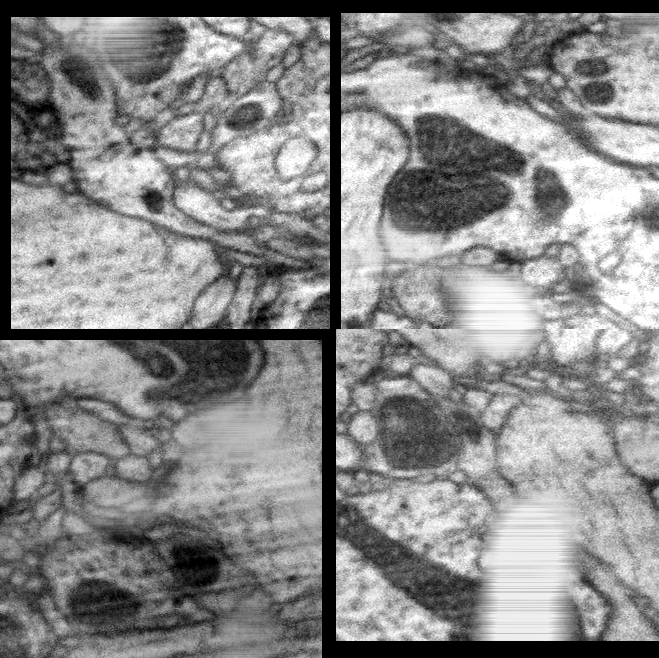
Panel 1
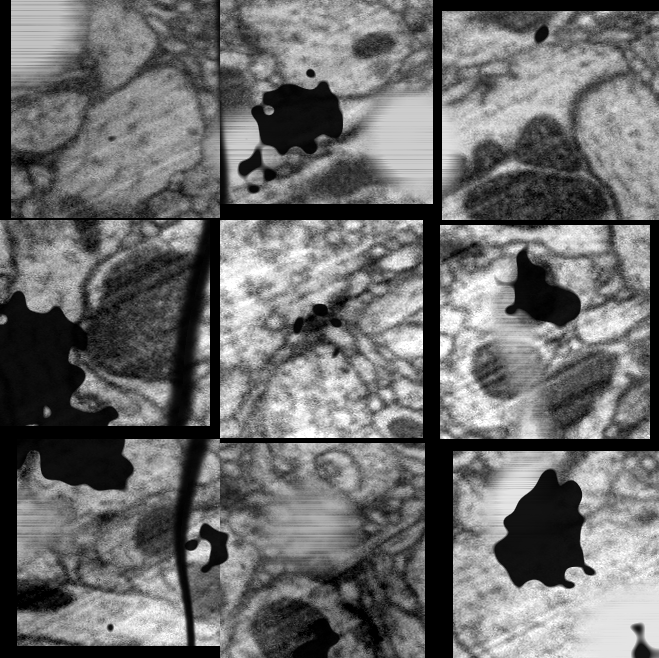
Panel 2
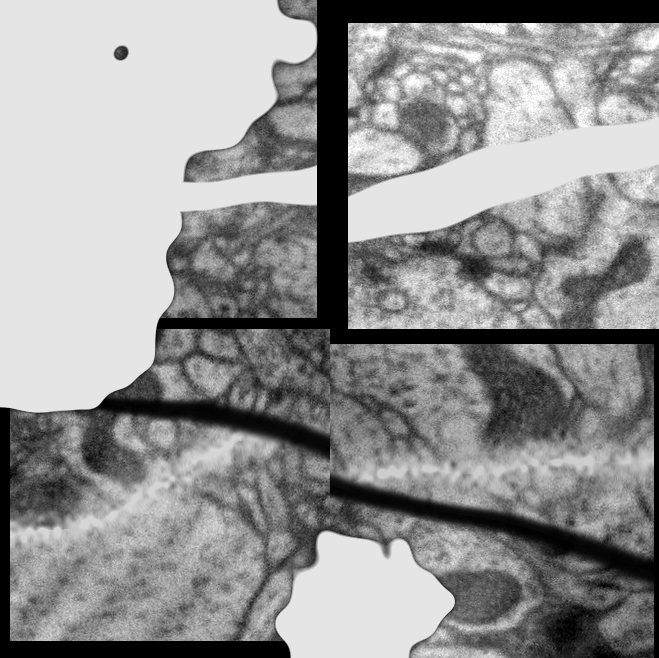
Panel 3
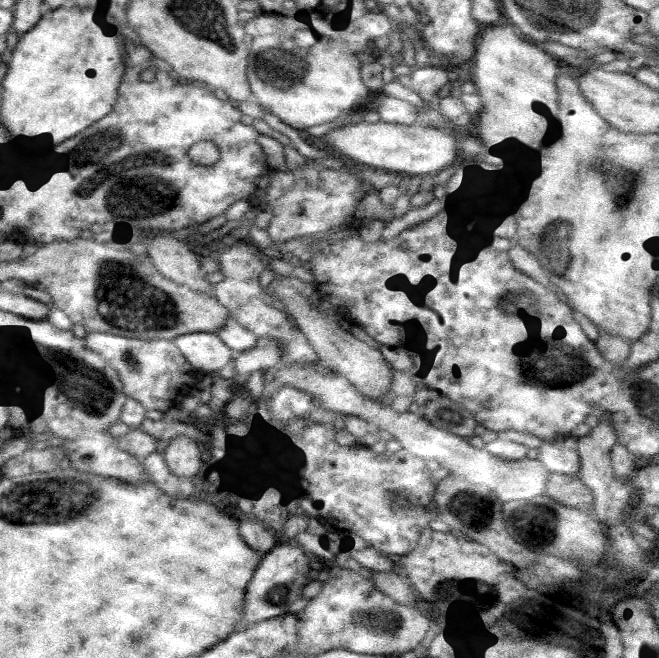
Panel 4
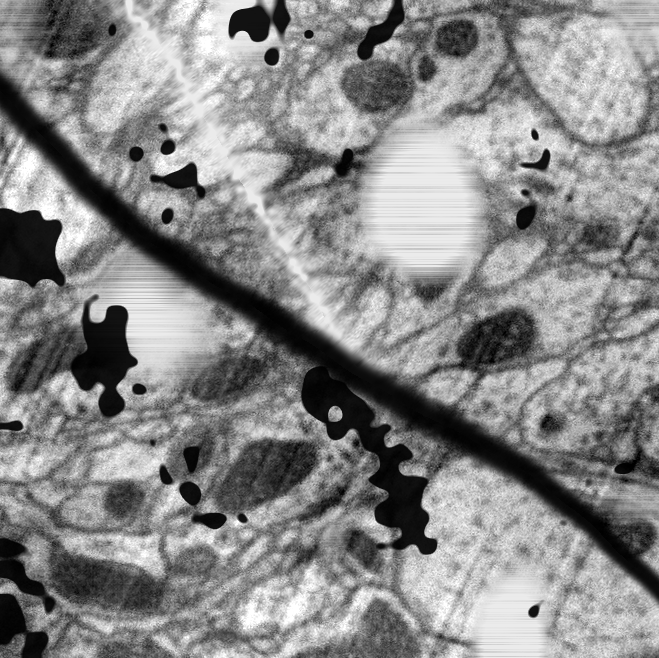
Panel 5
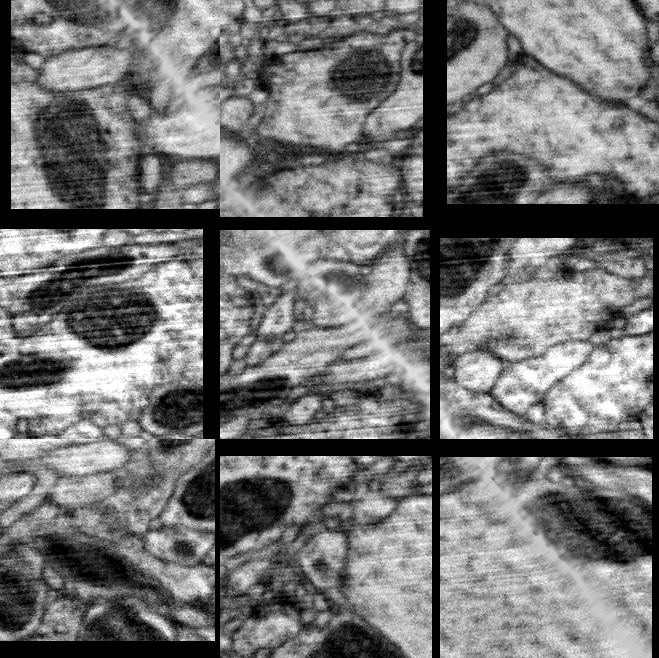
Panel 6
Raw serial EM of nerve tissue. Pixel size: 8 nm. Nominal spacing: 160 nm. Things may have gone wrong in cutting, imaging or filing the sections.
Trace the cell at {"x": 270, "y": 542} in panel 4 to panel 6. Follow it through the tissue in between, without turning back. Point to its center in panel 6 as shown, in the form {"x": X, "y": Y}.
{"x": 373, "y": 508}

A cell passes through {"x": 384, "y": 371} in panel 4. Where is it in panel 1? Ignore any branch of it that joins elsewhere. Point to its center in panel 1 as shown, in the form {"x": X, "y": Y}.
{"x": 80, "y": 432}

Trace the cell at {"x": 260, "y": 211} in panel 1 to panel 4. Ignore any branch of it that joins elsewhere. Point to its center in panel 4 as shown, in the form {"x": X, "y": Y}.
{"x": 181, "y": 455}

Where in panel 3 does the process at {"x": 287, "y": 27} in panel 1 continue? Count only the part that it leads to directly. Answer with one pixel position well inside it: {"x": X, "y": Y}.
{"x": 186, "y": 305}

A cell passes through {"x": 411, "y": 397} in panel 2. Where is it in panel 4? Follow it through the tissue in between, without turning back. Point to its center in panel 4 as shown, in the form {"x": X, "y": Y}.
{"x": 265, "y": 355}

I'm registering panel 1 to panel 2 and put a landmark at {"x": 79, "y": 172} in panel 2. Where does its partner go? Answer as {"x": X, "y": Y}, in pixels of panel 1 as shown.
{"x": 609, "y": 484}

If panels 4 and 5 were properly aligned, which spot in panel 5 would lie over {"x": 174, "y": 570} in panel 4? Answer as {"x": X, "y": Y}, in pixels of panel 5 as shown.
{"x": 492, "y": 543}

